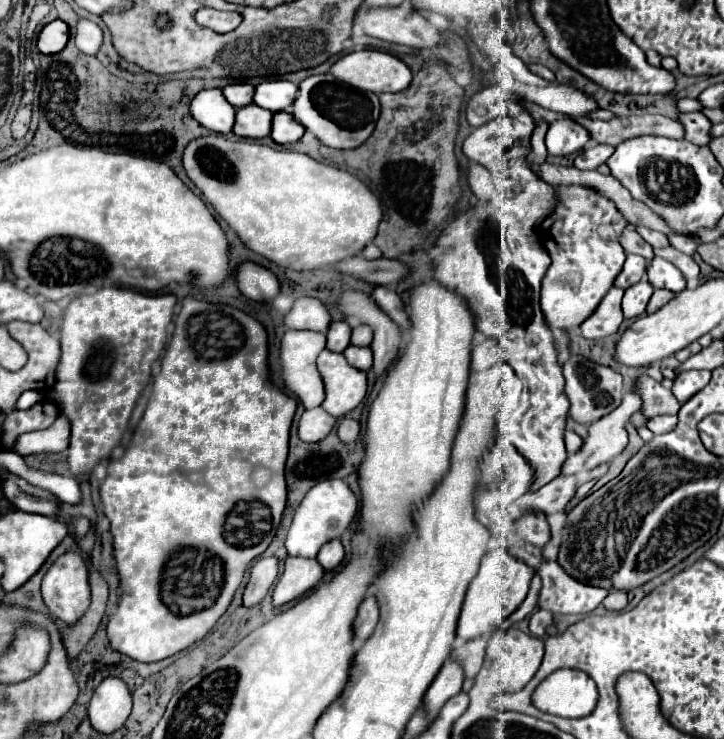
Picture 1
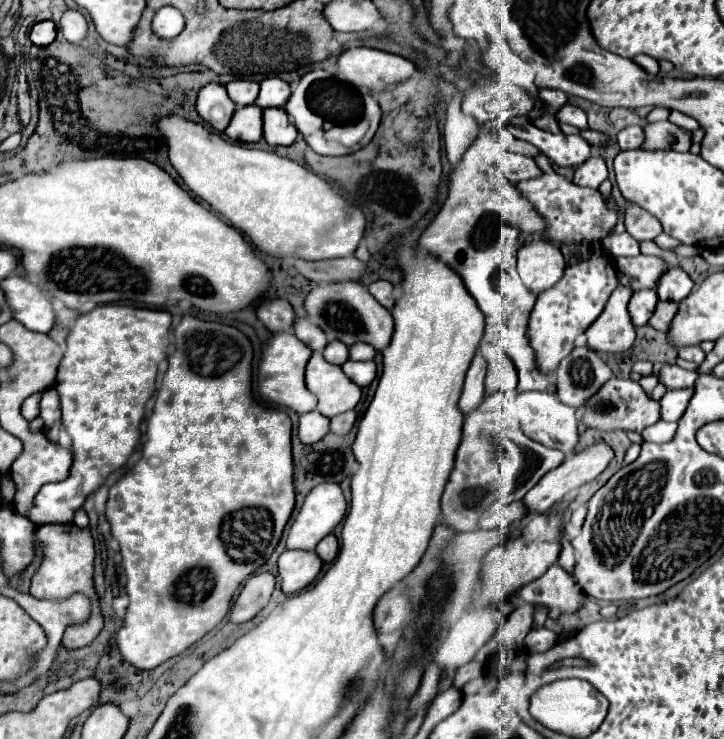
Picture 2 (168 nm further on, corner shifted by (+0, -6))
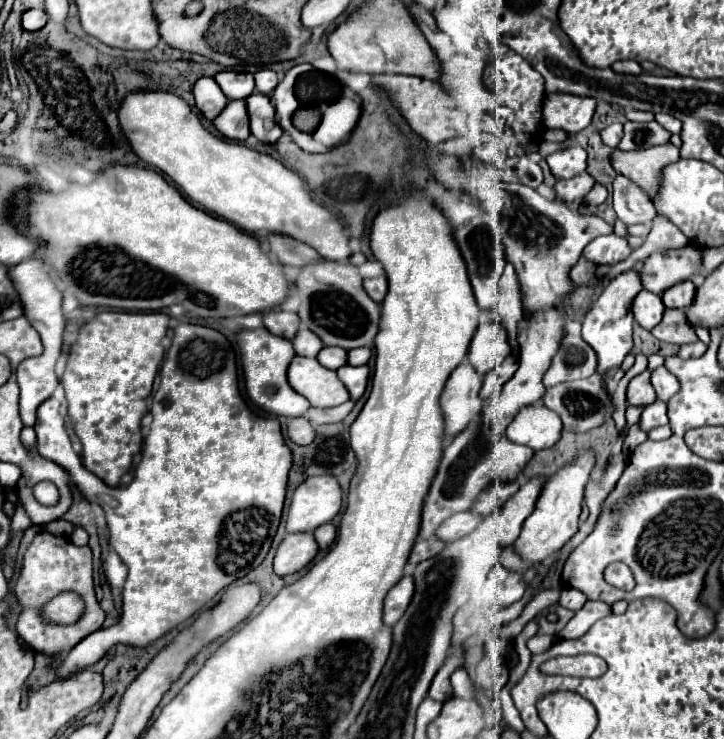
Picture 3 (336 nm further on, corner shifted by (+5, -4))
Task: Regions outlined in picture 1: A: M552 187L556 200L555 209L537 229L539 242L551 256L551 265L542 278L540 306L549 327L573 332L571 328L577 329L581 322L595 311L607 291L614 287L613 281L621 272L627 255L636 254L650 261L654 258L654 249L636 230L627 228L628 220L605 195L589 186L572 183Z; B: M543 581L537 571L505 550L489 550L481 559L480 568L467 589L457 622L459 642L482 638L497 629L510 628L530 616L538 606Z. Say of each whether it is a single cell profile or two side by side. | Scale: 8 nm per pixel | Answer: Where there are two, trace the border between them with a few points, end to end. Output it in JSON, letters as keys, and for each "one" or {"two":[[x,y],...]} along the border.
{"A":{"two":[[626,227],[619,234],[618,239],[626,255]]},"B":{"two":[[534,569],[526,595],[519,606],[500,625],[500,628]]}}

